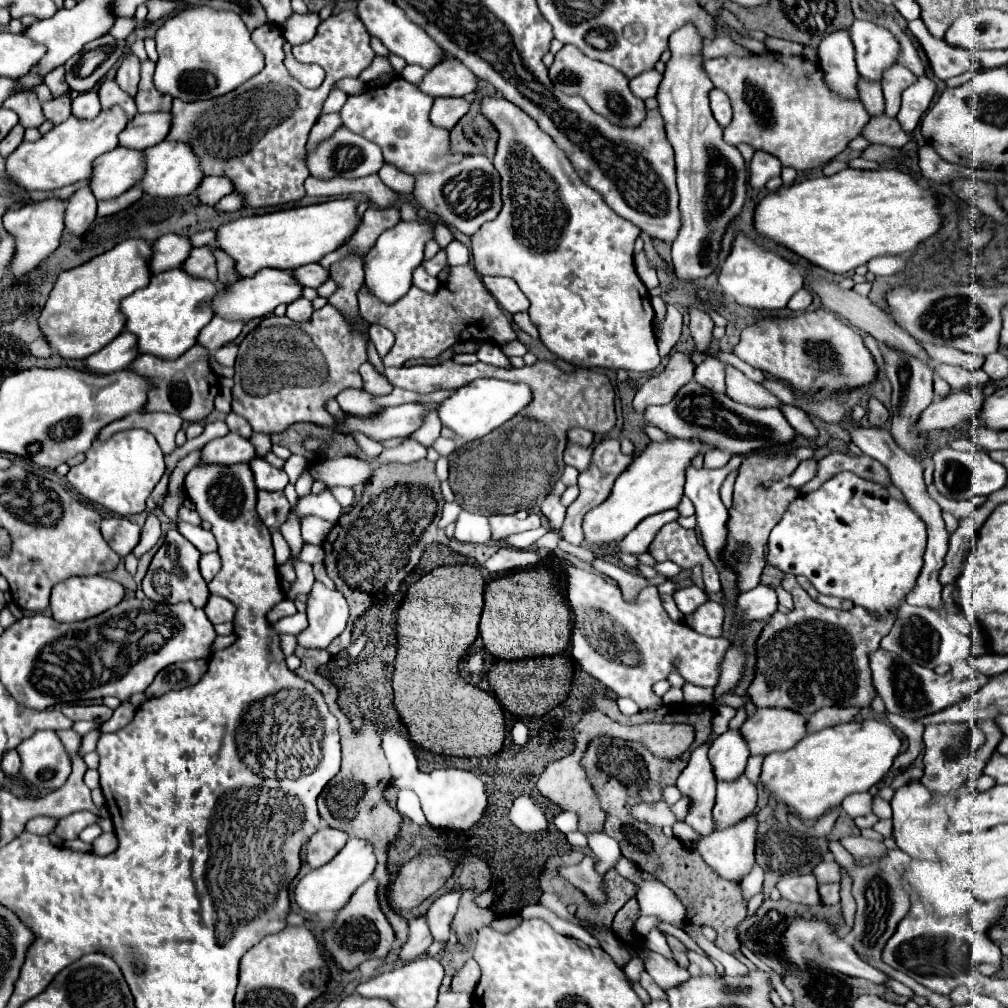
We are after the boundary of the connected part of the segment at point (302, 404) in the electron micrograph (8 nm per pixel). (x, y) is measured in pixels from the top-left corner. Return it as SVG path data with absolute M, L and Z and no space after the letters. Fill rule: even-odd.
M326 304L324 308L316 310L312 320L306 324L298 324L288 320L288 316L278 318L278 316L266 316L262 318L262 322L258 324L256 330L252 330L240 344L240 352L236 358L236 376L234 376L234 388L232 388L232 412L236 412L238 416L246 418L250 422L250 426L254 428L254 432L260 434L278 434L284 432L286 426L294 424L294 422L311 422L329 429L339 432L335 427L335 419L326 410L326 400L336 398L338 392L342 392L344 388L362 388L362 378L358 374L360 364L364 364L368 360L366 348L368 348L368 332L360 332L356 328L356 324L352 324L348 318L344 318L342 312L338 312L338 308L334 308L332 304ZM296 330L308 336L308 340L314 344L316 350L320 350L320 358L314 354L310 354L310 348L304 346L304 340L296 340Z

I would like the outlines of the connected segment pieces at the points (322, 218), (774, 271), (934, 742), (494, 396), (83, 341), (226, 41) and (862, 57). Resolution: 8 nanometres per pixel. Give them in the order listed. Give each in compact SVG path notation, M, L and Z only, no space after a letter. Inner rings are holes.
M352 198L330 200L310 206L276 210L264 216L248 216L228 222L218 228L218 246L236 260L236 270L242 276L254 276L262 268L300 268L310 262L320 262L326 254L338 250L360 226L358 202Z
M738 232L732 240L732 250L726 256L722 270L718 274L718 284L724 290L724 294L734 298L740 306L778 310L786 308L788 300L804 286L804 280L802 274L796 272L796 268L788 264L784 258L762 248L746 234Z
M984 720L980 728L986 734L986 744L980 748L982 752L974 756L964 748L964 734L968 730L968 724L928 724L926 726L924 730L924 776L920 782L930 792L934 792L936 796L946 796L948 792L952 792L952 788L960 788L964 786L964 782L976 780L978 776L982 776L982 768L986 760L990 758L990 754L996 750L1002 738L1002 732L990 720Z
M478 378L462 388L448 400L440 404L438 416L444 426L452 428L464 442L472 442L476 438L482 438L502 426L504 422L512 420L520 410L524 410L532 402L532 390L528 390L528 384L524 382L506 382L498 378Z
M128 238L90 262L62 272L40 314L40 328L52 350L68 360L84 360L102 350L124 330L120 302L138 288L150 284L152 244L142 238Z
M190 6L176 12L174 16L168 16L166 22L156 30L154 38L158 46L154 84L162 94L170 94L184 102L210 100L220 94L228 94L228 90L238 88L240 84L244 84L264 68L264 54L252 42L250 30L236 12L214 10L208 6Z
M854 20L850 36L856 50L856 68L864 78L880 80L882 72L896 64L900 44L890 30L866 20Z

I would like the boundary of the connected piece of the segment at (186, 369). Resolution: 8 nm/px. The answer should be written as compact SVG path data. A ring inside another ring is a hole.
M194 344L188 352L178 356L176 360L160 360L158 356L144 356L140 354L134 364L130 366L134 372L150 378L154 382L152 392L148 394L146 412L172 412L184 420L200 422L214 410L214 398L220 392L220 382L210 368L210 352Z

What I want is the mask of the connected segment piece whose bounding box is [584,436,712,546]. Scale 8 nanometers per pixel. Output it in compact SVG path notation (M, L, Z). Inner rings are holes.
M670 436L664 442L650 442L634 460L632 464L620 474L614 482L612 494L606 502L596 506L586 514L584 520L584 536L590 546L604 546L620 542L640 520L650 514L658 514L670 508L676 508L684 488L686 470L692 466L692 458L712 450L710 444L704 444L696 438L682 440Z

